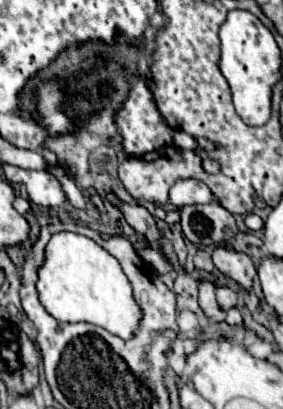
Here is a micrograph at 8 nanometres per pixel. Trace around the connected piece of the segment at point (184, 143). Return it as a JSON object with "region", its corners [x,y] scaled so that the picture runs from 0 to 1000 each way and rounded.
{"region":[[[625,320],[618,335],[611,335],[611,355],[633,359],[633,364],[696,364],[696,350],[675,330],[647,325],[647,320]]]}

